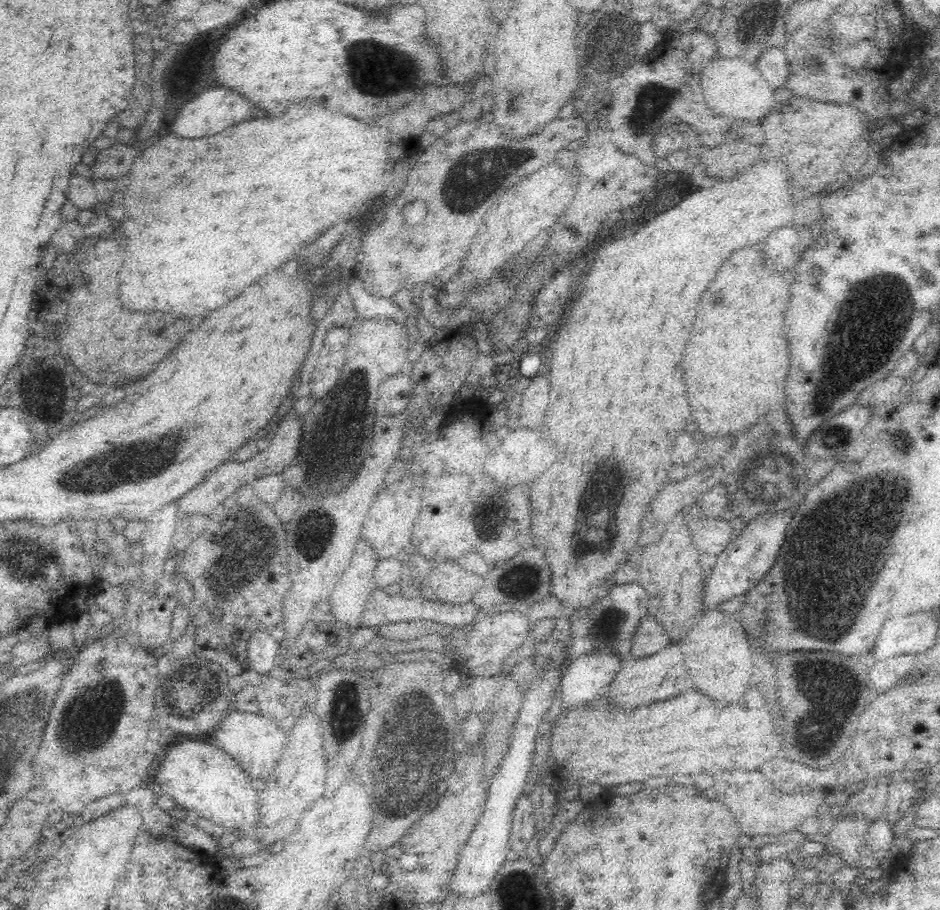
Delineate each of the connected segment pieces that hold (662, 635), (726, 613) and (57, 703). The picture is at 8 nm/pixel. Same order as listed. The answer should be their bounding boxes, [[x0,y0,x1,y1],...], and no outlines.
[[629,615,670,659],[679,606,757,706],[31,631,168,815]]

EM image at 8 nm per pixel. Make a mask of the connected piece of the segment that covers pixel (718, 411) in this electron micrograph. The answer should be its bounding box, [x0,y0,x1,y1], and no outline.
[684,246,792,436]

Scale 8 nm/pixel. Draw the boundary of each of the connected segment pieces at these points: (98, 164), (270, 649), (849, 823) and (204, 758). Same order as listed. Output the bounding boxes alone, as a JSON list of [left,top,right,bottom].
[[91,141,139,184],[246,630,280,682],[830,817,870,867],[154,740,260,859]]

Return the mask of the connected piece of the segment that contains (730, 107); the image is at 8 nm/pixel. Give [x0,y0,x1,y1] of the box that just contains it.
[701,56,774,120]

